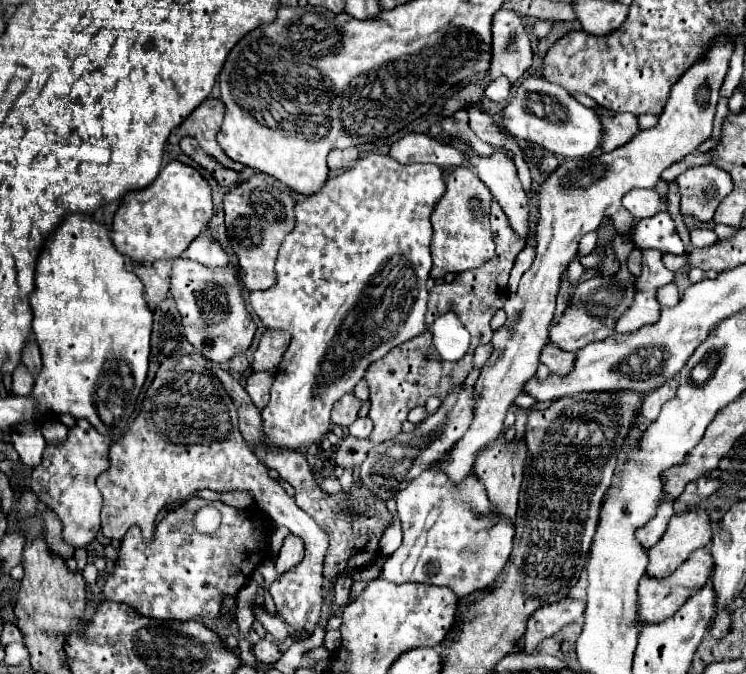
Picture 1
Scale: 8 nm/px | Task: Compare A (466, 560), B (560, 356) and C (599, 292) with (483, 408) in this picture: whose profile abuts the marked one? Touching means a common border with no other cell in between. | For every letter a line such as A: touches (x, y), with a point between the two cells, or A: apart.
A: touches (450, 478)
B: touches (540, 352)
C: touches (548, 333)

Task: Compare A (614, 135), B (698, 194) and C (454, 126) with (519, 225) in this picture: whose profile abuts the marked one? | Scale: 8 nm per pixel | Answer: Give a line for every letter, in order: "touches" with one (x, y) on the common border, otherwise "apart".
A: apart
B: apart
C: touches (481, 154)

